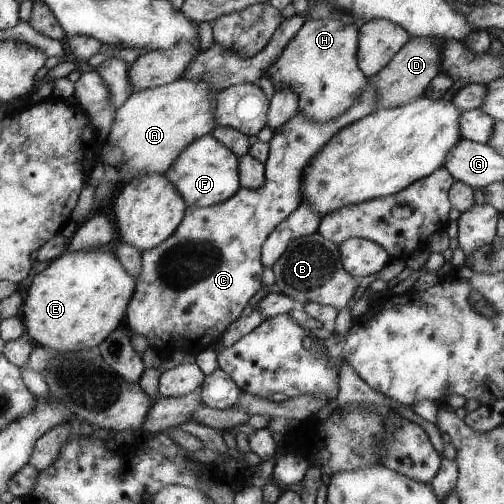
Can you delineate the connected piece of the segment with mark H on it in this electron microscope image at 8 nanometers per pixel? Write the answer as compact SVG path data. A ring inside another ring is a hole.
M310 18L288 42L279 60L265 73L274 89L290 86L298 94L300 112L318 122L342 116L364 92L367 76L359 68L359 30L340 18Z

